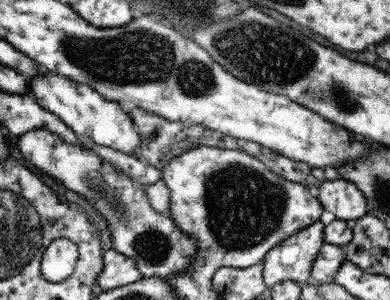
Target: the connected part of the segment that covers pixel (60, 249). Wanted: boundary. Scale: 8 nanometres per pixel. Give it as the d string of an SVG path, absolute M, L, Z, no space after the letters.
M58 238L48 245L43 253L42 272L48 281L60 283L75 269L77 245L66 238Z

